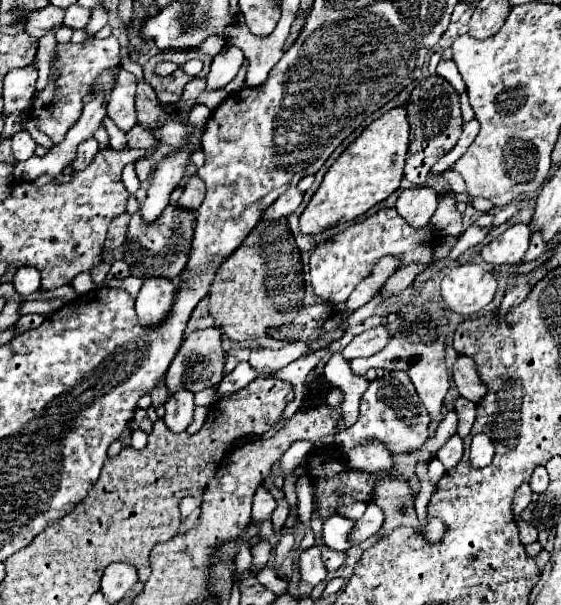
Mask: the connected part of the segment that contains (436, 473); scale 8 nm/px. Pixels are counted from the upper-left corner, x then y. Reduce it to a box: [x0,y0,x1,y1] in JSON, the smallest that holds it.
[428,458,446,486]

